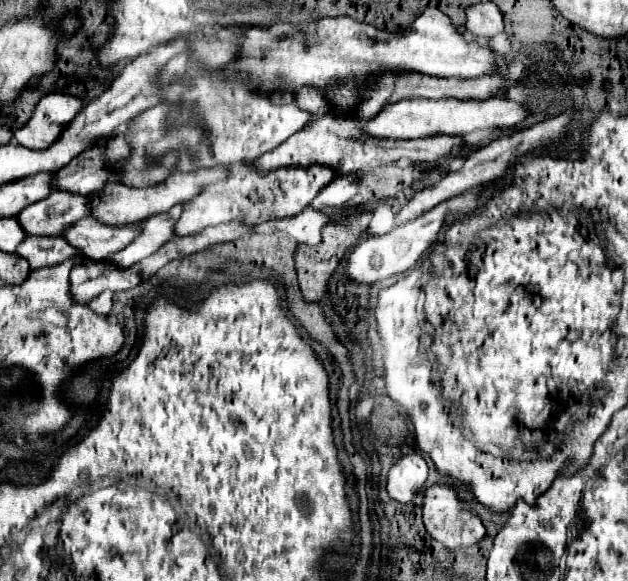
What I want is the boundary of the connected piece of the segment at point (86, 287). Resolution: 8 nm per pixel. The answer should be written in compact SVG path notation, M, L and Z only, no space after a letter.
M84 258L70 272L70 294L74 302L88 304L104 290L116 292L138 286L138 278L142 280L140 274L132 274L132 268L118 268L108 260L96 262Z

